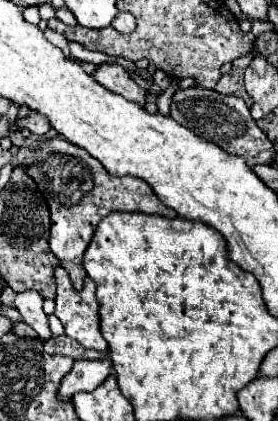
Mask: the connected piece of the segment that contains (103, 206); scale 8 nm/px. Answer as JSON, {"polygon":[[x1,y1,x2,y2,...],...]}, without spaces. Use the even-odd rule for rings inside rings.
{"polygon":[[60,136,46,138,32,160,32,164,26,164,28,176,36,182,38,190,48,202,50,210,50,250,60,260,62,268,68,272,72,284,76,290,82,288,82,280,86,278,86,272,82,268,82,256,92,240,92,234,98,226,98,222,108,216,110,212,118,210,140,210,140,212,158,212,168,218,174,218,176,212,168,206,164,206,154,190,142,180,132,176,112,176,106,172,106,168,92,158,88,152,84,152,78,146,72,146,68,140,62,140]]}

